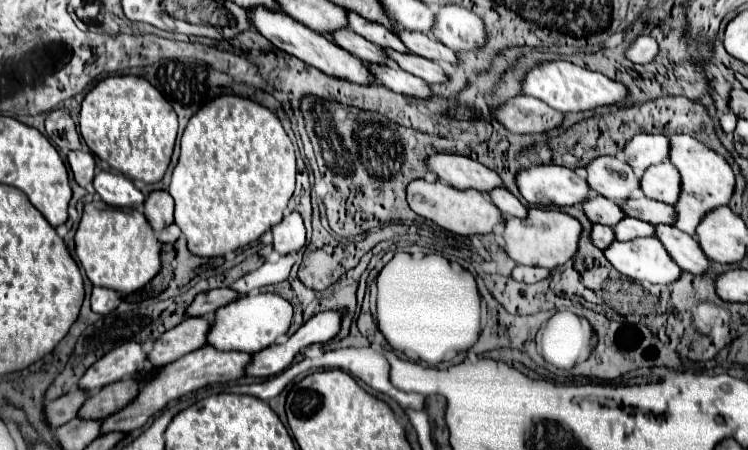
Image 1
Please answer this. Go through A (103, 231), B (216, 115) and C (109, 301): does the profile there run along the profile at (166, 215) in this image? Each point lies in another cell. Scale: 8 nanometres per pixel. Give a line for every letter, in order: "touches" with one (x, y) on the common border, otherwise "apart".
A: touches (148, 222)
B: touches (173, 204)
C: apart

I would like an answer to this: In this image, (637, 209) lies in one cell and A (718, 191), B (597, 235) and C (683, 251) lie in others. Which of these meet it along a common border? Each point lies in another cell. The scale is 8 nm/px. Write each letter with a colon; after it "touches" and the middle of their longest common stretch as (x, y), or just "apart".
A: touches (674, 215)
B: apart
C: touches (665, 224)

